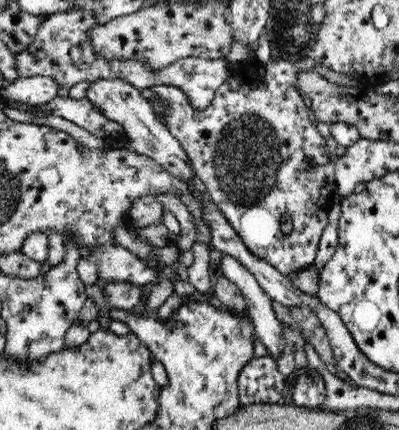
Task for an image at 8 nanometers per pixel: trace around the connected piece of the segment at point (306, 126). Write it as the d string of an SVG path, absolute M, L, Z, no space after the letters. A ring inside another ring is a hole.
M311 56L301 63L271 60L266 66L259 66L249 60L238 64L215 92L211 106L203 110L191 106L183 91L174 86L140 89L150 105L155 100L166 104L162 114L164 126L185 149L197 175L205 183L211 201L220 209L247 250L282 275L304 270L314 262L318 242L338 190L334 177L337 156L329 155L325 137L317 131L303 96L295 89L296 74L305 68L315 71L313 64ZM283 222L291 222L291 232L283 232Z

